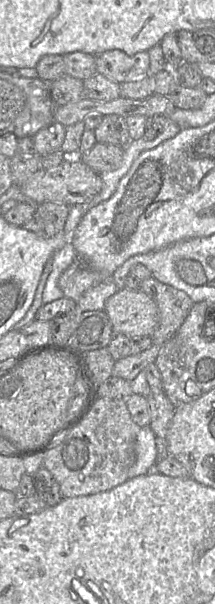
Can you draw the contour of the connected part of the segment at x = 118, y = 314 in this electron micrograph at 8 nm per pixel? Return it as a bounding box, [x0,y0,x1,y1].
[105,288,159,338]

